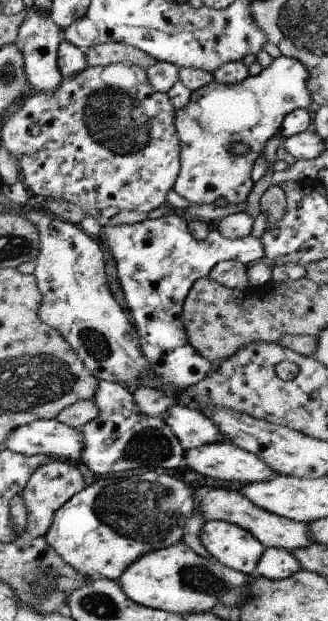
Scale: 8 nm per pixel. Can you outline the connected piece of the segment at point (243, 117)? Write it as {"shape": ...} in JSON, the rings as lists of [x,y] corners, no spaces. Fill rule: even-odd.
{"shape":[[[280,55],[277,58],[274,58],[271,64],[266,68],[262,68],[262,71],[257,75],[249,75],[245,77],[241,82],[235,84],[221,84],[220,82],[213,81],[210,82],[207,86],[203,86],[203,88],[199,88],[199,90],[194,90],[191,93],[189,102],[187,106],[182,109],[176,109],[174,112],[174,127],[176,128],[176,135],[178,136],[180,142],[180,169],[179,174],[177,175],[175,184],[173,185],[173,190],[179,194],[179,196],[183,196],[187,202],[190,202],[191,205],[201,205],[201,204],[214,204],[217,198],[224,198],[229,204],[241,204],[241,202],[246,202],[247,196],[251,192],[251,188],[253,188],[253,179],[252,179],[252,168],[254,162],[260,157],[263,152],[263,148],[265,146],[265,142],[269,140],[269,138],[273,138],[275,134],[280,132],[282,128],[282,122],[284,118],[295,109],[304,108],[309,106],[312,103],[312,98],[310,95],[310,90],[308,89],[308,81],[309,73],[305,68],[304,64],[301,64],[299,60],[294,59],[293,57],[286,57],[285,55]],[[233,143],[243,143],[249,147],[249,152],[244,155],[234,155],[230,151],[230,146]]]}

